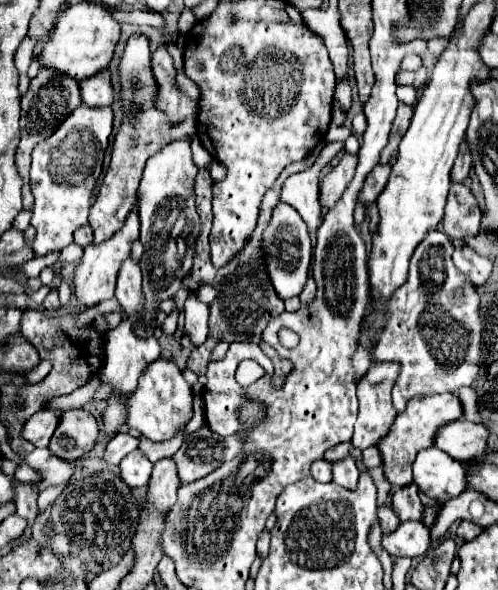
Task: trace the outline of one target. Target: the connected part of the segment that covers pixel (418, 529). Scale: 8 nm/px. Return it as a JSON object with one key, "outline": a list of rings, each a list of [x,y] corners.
{"outline":[[[404,521],[396,531],[382,535],[382,547],[392,557],[422,557],[430,549],[430,531],[420,521]]]}

